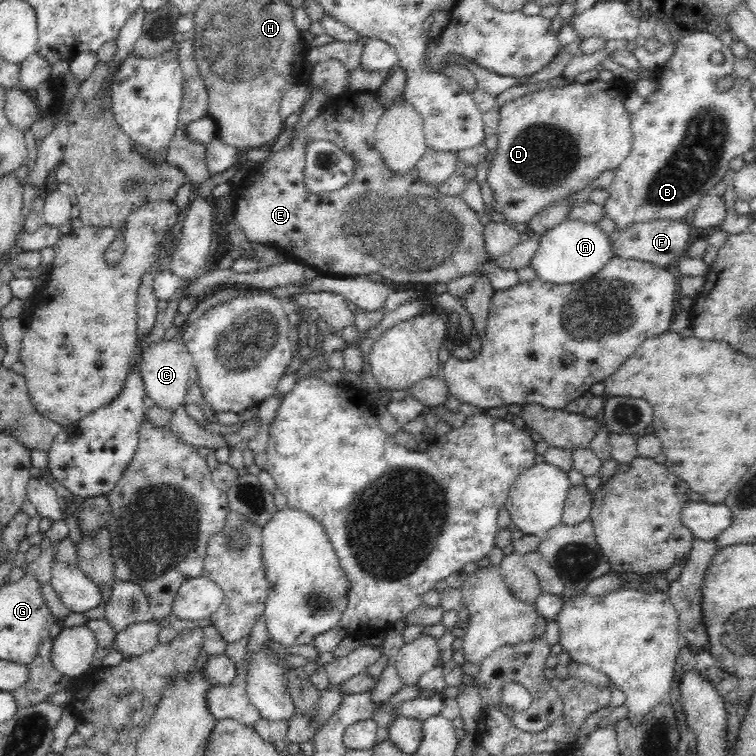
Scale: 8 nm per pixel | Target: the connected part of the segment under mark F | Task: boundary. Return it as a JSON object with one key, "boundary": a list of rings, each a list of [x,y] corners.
{"boundary":[[[649,220],[646,222],[634,223],[624,229],[616,229],[610,237],[610,247],[616,256],[625,259],[642,260],[652,264],[668,267],[681,257],[686,256],[685,252],[690,246],[689,220]]]}

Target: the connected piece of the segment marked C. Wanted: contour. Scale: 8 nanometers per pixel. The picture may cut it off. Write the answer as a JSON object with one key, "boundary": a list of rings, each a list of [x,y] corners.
{"boundary":[[[179,329],[171,340],[156,341],[143,352],[140,360],[140,375],[144,381],[146,395],[154,401],[156,406],[165,410],[174,411],[184,406],[184,396],[189,390],[188,372],[191,366],[193,366],[192,355],[184,344],[182,329]]]}

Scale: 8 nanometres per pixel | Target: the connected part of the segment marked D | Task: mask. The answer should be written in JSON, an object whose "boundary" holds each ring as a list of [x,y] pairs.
{"boundary":[[[598,78],[586,84],[546,87],[498,108],[498,148],[487,175],[494,191],[493,210],[500,212],[509,224],[527,223],[545,206],[583,190],[605,170],[615,169],[633,145],[631,115],[624,109],[626,94],[617,80],[602,82]]]}

